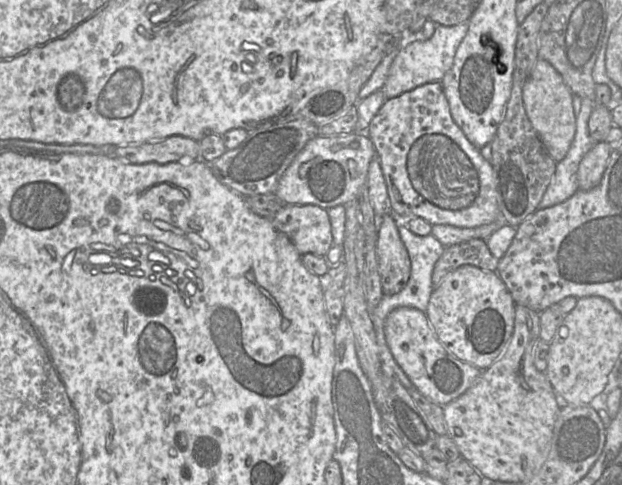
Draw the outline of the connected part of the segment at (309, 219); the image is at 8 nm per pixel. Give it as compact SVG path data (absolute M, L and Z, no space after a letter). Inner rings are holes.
M287 204L274 216L265 218L271 221L276 230L289 238L300 255L314 254L324 257L334 245L328 212L317 205Z

